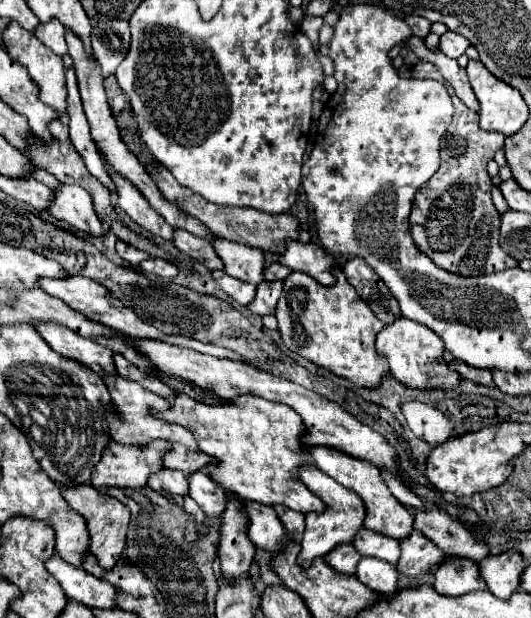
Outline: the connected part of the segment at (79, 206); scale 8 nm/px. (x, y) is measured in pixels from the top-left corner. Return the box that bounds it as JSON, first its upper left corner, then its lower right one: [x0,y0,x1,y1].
[49,184,105,236]

